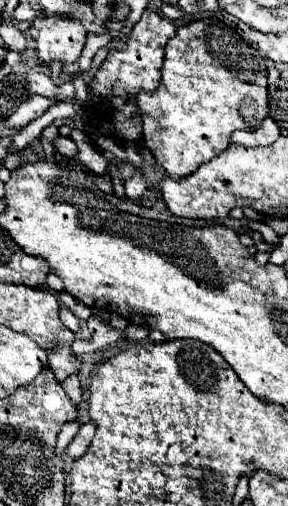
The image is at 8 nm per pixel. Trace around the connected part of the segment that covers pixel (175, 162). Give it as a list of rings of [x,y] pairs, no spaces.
[[[199,19],[199,21],[193,21],[189,25],[183,25],[177,29],[177,33],[167,41],[167,47],[165,47],[165,61],[163,61],[163,67],[161,67],[161,85],[155,89],[155,91],[139,91],[137,93],[137,107],[139,111],[143,113],[141,119],[143,119],[143,141],[145,145],[149,147],[149,151],[153,153],[153,157],[157,159],[159,165],[163,165],[163,169],[173,177],[173,179],[181,179],[181,177],[187,177],[189,173],[197,171],[199,165],[211,161],[213,157],[217,157],[221,151],[225,151],[229,147],[229,135],[235,131],[235,129],[255,129],[261,125],[261,121],[267,117],[267,63],[265,59],[251,47],[243,41],[243,37],[229,25],[225,25],[223,21],[219,19]]]

